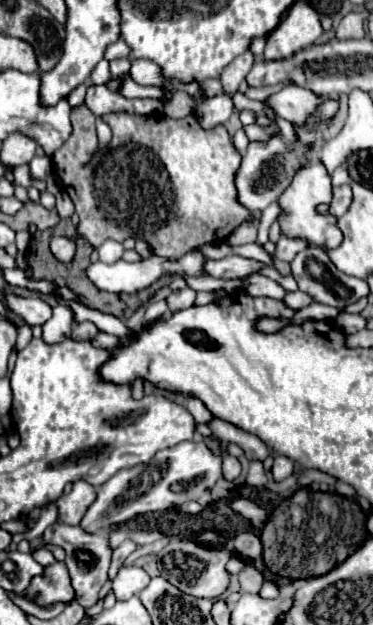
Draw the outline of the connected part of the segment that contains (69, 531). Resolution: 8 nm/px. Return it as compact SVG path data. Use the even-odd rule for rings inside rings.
M54 523L44 531L44 541L50 545L58 545L66 551L66 567L72 577L72 587L76 591L76 601L80 605L94 605L100 599L100 591L108 581L108 567L112 561L112 547L108 545L108 537L104 533L84 533L80 525L64 525Z

